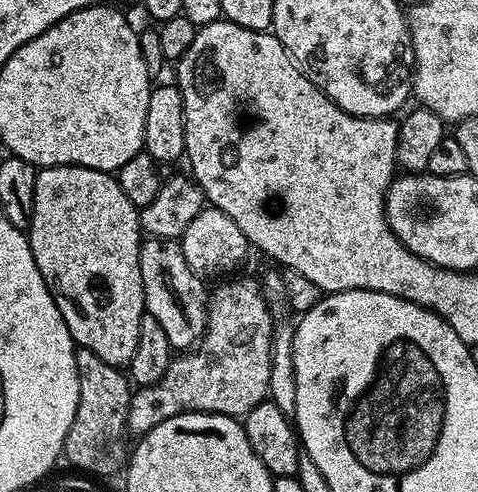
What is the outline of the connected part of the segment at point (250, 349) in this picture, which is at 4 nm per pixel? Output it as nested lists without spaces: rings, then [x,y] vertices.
[[[256,278],[233,279],[219,284],[214,291],[212,288],[208,300],[205,333],[195,350],[173,358],[167,365],[167,373],[155,385],[133,391],[127,411],[130,436],[146,435],[155,425],[188,411],[244,417],[255,405],[266,402],[271,381],[273,313],[265,292]]]

